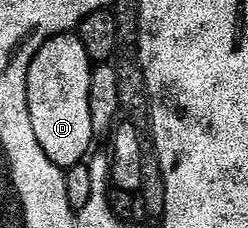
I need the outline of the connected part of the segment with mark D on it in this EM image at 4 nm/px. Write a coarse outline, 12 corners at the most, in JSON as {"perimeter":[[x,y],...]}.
{"perimeter":[[76,34],[30,62],[30,126],[65,170],[94,143],[93,67]]}

